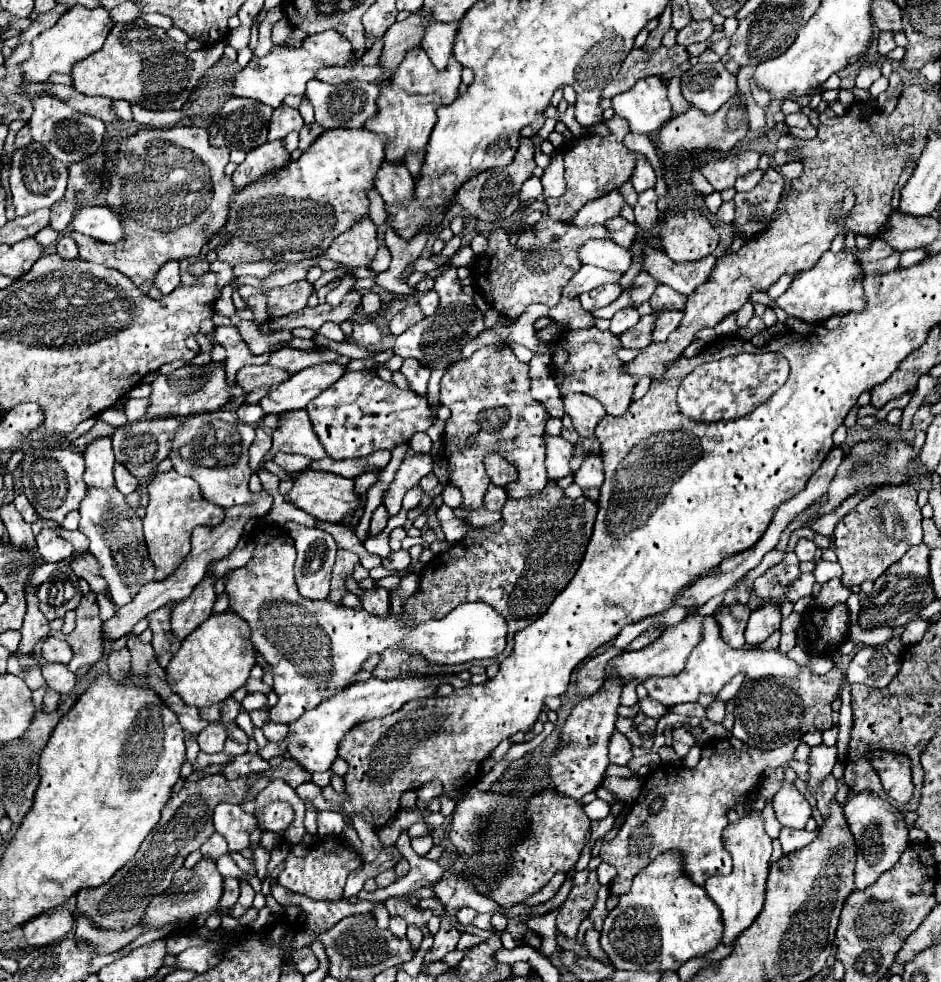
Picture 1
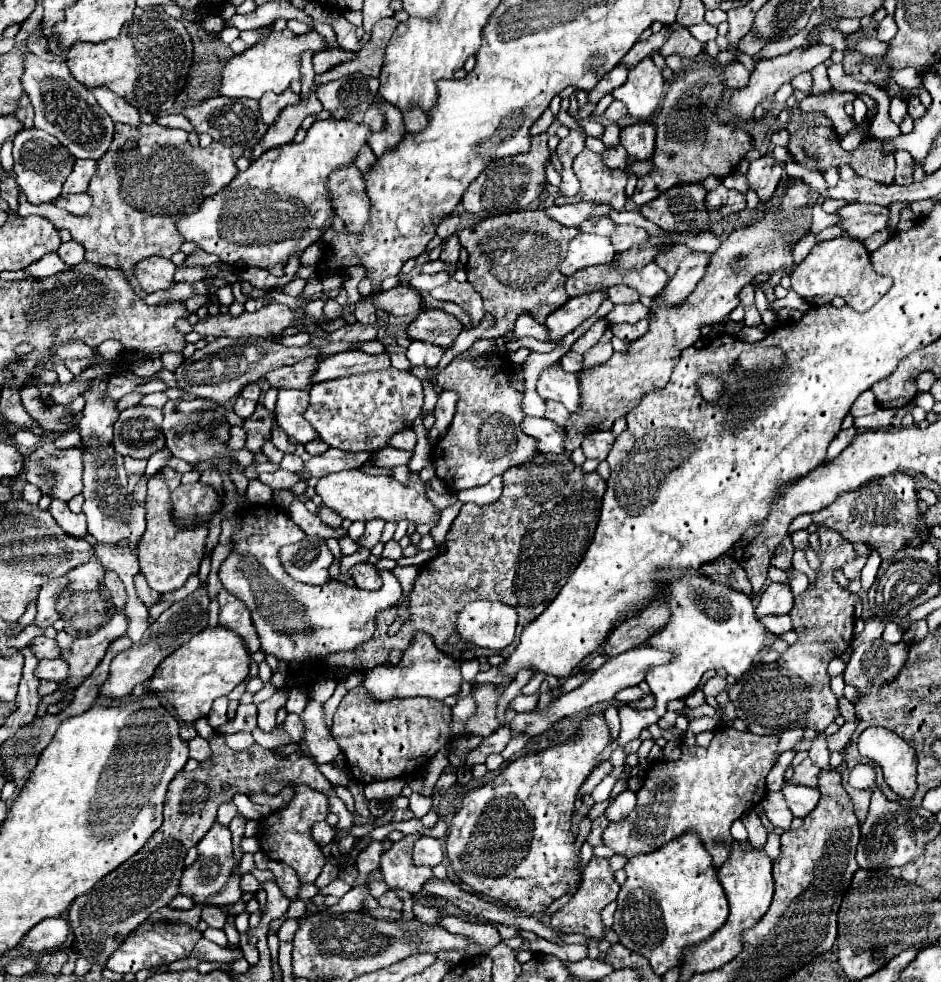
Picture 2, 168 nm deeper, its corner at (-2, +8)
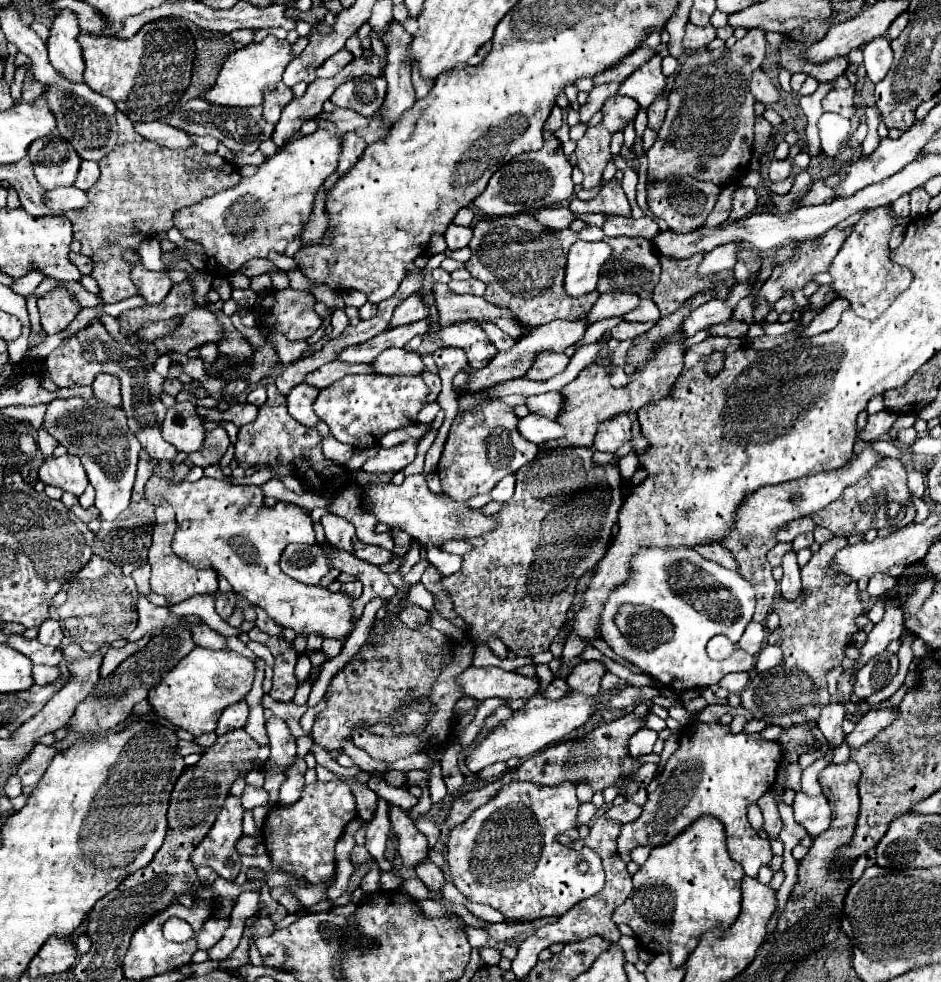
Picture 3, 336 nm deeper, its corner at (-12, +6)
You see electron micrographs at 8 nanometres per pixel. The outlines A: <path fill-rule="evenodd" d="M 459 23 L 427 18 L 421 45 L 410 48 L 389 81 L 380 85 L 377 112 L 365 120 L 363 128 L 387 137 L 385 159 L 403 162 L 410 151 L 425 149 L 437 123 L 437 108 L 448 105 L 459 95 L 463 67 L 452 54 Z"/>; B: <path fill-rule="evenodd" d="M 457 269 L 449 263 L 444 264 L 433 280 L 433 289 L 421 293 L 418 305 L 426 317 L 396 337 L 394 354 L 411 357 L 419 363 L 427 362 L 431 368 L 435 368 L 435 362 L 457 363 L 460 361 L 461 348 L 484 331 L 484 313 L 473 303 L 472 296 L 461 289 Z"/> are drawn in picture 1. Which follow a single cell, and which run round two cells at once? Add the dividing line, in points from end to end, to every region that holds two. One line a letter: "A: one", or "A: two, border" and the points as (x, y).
A: two, border (420, 45), (430, 61), (439, 69), (446, 65), (451, 53)
B: two, border (433, 287), (438, 296), (439, 303), (436, 310), (426, 316)

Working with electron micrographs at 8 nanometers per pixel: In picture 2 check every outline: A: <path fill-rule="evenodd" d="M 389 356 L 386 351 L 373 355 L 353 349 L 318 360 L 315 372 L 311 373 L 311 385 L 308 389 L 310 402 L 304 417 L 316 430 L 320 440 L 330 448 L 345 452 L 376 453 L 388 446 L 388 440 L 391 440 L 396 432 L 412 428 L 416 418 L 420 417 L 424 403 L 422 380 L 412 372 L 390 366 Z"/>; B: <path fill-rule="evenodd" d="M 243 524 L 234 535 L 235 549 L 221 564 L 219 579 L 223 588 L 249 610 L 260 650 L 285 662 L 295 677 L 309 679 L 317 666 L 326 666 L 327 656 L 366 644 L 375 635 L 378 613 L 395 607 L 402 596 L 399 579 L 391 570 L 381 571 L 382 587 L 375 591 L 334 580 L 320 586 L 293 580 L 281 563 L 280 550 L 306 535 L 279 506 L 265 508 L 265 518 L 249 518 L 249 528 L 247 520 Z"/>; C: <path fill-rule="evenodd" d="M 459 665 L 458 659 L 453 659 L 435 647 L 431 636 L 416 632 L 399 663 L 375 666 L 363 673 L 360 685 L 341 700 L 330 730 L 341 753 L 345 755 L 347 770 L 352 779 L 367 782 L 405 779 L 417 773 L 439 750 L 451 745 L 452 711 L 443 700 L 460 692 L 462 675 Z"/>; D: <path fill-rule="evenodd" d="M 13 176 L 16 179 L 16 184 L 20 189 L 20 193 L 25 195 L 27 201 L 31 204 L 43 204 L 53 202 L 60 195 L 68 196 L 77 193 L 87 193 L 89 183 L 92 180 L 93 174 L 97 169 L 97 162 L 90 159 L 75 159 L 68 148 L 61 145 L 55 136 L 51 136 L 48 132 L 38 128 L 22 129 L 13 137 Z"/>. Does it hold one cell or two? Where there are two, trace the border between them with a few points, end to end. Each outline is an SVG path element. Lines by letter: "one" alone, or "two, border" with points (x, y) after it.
A: two, border (390, 366), (378, 370), (335, 377), (311, 385)
B: one
C: two, border (360, 684), (361, 688), (376, 701), (416, 695), (442, 701)
D: two, border (76, 159), (70, 172), (63, 180), (61, 194)

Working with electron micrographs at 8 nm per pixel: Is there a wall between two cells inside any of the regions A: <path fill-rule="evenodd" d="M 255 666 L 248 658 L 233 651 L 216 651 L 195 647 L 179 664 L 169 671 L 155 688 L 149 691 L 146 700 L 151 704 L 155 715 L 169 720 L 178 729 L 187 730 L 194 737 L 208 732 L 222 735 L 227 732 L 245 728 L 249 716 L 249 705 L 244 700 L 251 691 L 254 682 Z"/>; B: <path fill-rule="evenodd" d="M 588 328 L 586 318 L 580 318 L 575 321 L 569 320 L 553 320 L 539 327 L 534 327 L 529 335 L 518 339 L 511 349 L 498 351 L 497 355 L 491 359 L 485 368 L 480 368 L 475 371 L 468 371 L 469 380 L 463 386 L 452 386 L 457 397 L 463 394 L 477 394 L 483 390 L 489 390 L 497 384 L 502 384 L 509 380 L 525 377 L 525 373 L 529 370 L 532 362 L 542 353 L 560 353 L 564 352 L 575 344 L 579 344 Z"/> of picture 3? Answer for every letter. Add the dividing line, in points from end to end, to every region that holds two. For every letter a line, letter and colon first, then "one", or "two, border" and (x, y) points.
A: two, border (243, 699), (231, 703), (220, 714), (215, 730)
B: one

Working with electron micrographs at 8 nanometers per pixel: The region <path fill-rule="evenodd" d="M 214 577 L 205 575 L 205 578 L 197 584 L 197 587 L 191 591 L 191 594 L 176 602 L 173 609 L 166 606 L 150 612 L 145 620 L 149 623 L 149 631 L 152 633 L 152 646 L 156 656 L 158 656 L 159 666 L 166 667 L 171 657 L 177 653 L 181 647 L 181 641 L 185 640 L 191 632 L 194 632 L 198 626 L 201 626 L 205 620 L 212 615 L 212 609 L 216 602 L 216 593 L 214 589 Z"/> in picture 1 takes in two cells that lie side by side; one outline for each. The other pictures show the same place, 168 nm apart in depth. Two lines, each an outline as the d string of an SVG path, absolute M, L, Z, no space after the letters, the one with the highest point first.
M205 575L187 598L173 606L170 615L171 632L177 641L185 640L191 632L211 617L216 602L214 585L214 577Z
M166 606L150 612L145 620L149 623L149 631L152 633L152 646L158 656L159 666L166 667L171 657L181 647L181 641L177 641L171 632L171 610Z

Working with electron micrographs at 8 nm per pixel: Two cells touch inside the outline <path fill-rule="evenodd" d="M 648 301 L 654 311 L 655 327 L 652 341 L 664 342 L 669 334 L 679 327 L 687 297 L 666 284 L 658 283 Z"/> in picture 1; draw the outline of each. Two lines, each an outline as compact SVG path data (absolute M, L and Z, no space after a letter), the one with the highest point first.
M658 283L657 288L655 288L653 295L649 297L648 301L653 311L668 308L684 311L687 297L666 286L666 284Z
M657 309L653 313L655 327L652 332L653 342L664 342L671 332L676 331L683 318L683 311L676 309Z

